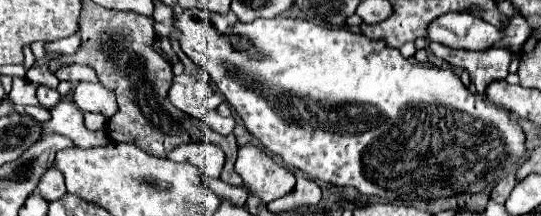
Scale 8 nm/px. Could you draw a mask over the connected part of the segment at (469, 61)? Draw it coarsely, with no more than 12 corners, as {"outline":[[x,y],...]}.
{"outline":[[429,43],[433,55],[469,73],[483,95],[487,85],[507,77],[505,49],[455,51]]}

